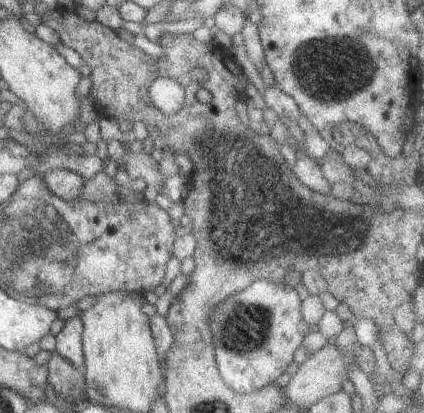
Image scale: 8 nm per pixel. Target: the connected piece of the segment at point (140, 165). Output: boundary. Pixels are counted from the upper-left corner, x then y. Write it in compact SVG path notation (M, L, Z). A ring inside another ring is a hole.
M115 140L107 141L102 146L101 152L105 152L107 158L113 159L117 163L117 168L123 169L131 181L135 178L142 179L145 182L145 189L142 191L143 199L154 203L164 175L159 173L157 163L151 159L151 154L127 151L123 143Z

